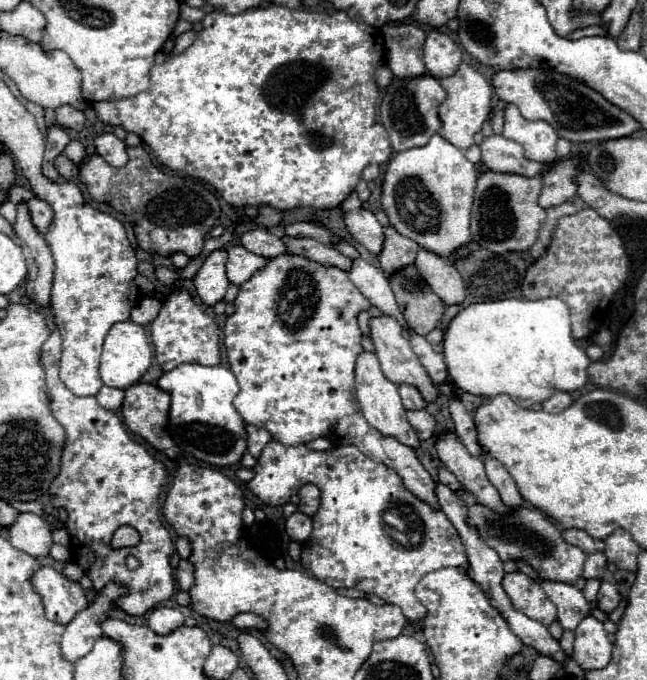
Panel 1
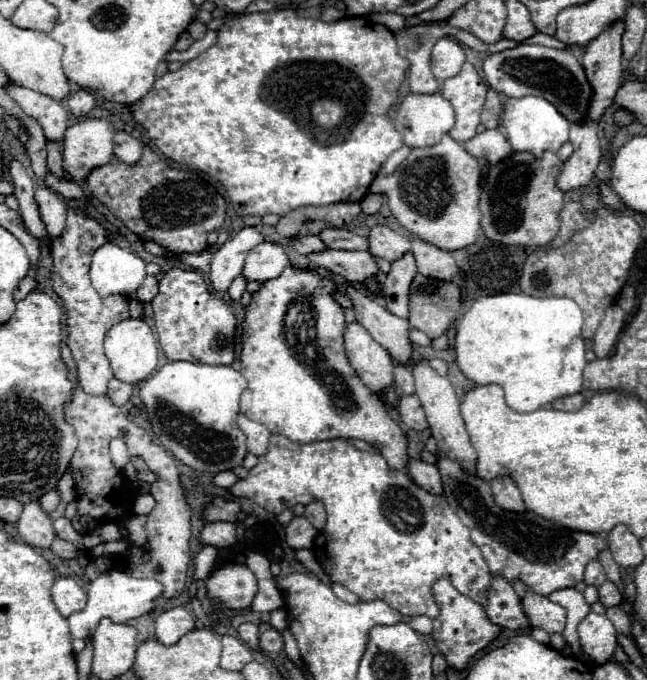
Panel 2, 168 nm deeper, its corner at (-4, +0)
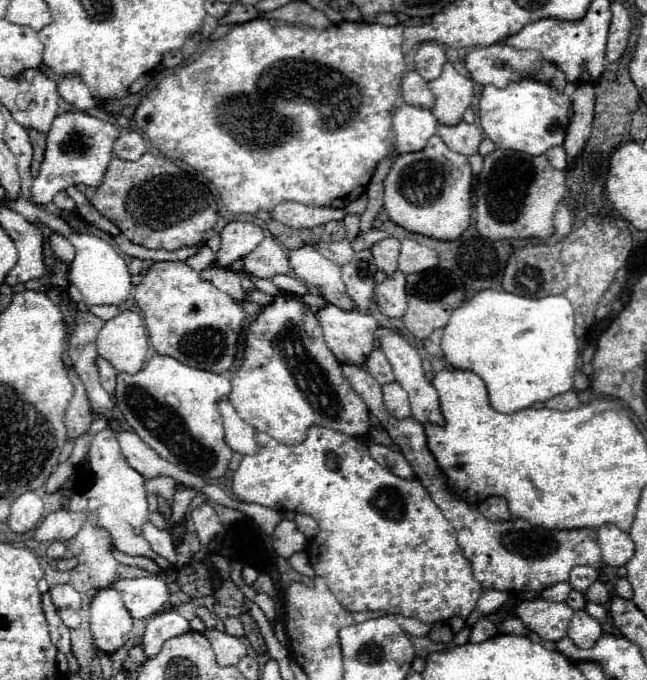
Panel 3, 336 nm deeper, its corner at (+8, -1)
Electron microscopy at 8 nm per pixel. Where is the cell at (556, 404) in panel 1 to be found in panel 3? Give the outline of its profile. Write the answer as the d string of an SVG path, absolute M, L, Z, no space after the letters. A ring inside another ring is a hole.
M568 391L568 393L562 393L562 395L556 395L552 397L548 403L546 403L548 409L558 409L558 411L568 411L568 409L574 409L574 407L580 407L580 401L576 397L574 391Z

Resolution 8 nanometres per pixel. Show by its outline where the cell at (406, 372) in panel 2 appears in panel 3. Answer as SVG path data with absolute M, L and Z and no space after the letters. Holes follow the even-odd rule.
M374 349L374 351L368 355L364 367L368 369L368 373L370 373L380 385L384 385L384 383L392 383L392 381L394 381L392 367L388 365L388 359L384 357L382 349Z

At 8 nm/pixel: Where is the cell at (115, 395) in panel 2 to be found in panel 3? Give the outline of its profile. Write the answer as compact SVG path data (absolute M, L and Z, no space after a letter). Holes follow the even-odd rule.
M96 357L96 367L98 367L98 373L100 373L100 383L102 383L102 387L104 387L108 393L114 393L118 371L112 367L110 361L104 361L102 357Z

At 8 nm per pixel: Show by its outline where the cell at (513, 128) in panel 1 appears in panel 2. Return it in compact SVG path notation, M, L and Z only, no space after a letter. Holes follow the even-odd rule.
M536 96L508 98L500 120L502 120L502 126L508 132L508 140L516 152L532 152L532 156L542 156L546 150L558 152L558 148L564 142L568 142L570 122L544 98L536 98Z

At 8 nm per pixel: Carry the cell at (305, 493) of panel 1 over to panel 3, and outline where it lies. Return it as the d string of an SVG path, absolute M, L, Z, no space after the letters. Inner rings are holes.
M296 513L296 517L294 517L294 521L296 521L296 525L298 525L298 529L308 537L308 539L312 539L316 533L318 533L318 523L312 519L312 517L308 517L308 515L300 515L300 513Z

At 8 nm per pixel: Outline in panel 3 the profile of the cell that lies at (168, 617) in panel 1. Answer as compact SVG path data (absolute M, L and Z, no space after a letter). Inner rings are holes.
M164 611L160 615L156 615L148 625L146 625L146 631L144 631L144 637L142 637L142 647L144 647L144 653L148 657L154 657L160 653L164 641L168 641L170 637L178 637L182 633L188 633L190 627L188 627L188 621L178 615L176 611Z

